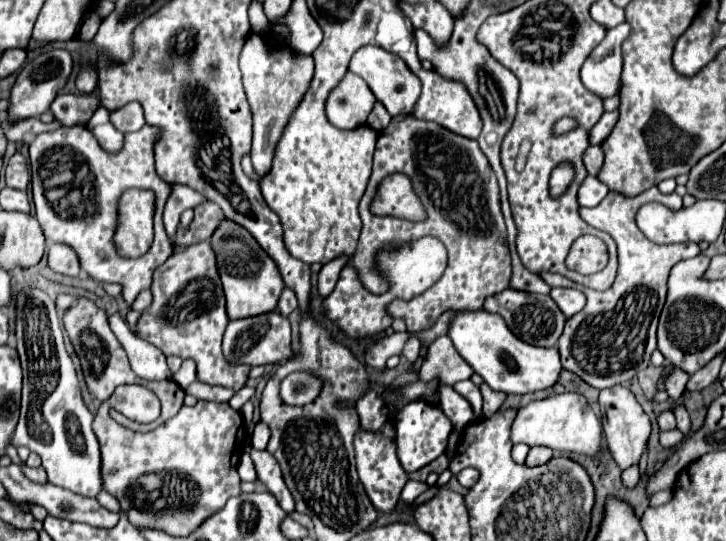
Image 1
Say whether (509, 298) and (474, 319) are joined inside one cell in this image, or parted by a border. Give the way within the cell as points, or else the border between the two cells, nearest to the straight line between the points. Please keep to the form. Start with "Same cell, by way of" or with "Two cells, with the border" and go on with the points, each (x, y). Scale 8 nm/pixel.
Two cells, with the border (483, 309), (502, 316), (509, 330), (517, 338), (523, 340), (523, 342), (540, 347), (556, 346)

